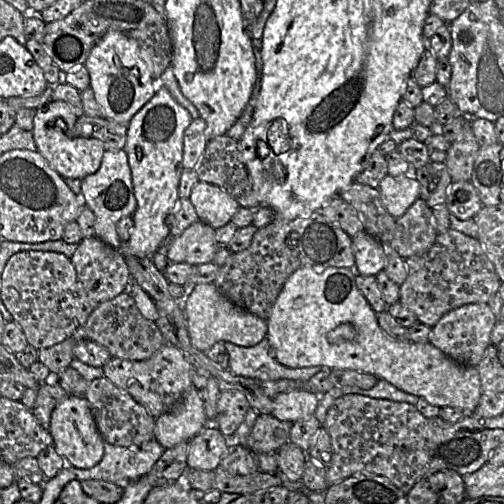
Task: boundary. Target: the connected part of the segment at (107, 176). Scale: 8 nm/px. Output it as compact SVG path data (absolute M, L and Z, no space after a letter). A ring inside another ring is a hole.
M123 149L119 151L105 151L98 171L81 180L81 192L85 205L95 215L94 236L118 250L123 243L117 235L116 224L122 217L131 216L136 209L131 170L126 152Z

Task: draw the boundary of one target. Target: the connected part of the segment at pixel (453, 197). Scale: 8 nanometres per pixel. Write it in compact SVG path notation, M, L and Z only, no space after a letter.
M452 182L447 189L446 203L450 214L459 220L473 219L483 207L478 192L472 182Z

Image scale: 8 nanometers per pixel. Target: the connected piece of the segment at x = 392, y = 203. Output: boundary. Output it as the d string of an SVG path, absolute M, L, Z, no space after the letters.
M410 168L404 175L388 174L379 184L381 202L395 219L401 217L419 197L419 183L414 171Z

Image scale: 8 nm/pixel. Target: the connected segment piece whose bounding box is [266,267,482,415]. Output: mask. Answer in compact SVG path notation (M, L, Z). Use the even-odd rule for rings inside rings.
M302 267L294 271L284 283L267 320L267 335L266 338L269 341L271 349L274 353L276 360L289 368L302 368L311 366L328 366L329 368L341 368L341 369L352 369L362 373L368 373L376 376L378 379L384 379L397 387L398 389L407 392L409 394L416 395L418 397L424 398L431 405L442 407L453 407L461 409L465 415L472 415L475 411L480 398L482 396L482 390L480 385L480 376L477 367L464 366L461 365L450 357L445 355L441 350L428 343L413 343L413 342L401 342L397 341L387 335L379 326L376 318L376 312L372 309L366 298L360 292L356 286L355 275L349 268L337 268L328 267L323 271L316 271L311 267ZM343 323L350 323L353 325L356 336L350 341L338 341L332 343L328 340L328 333L335 329L338 325Z

